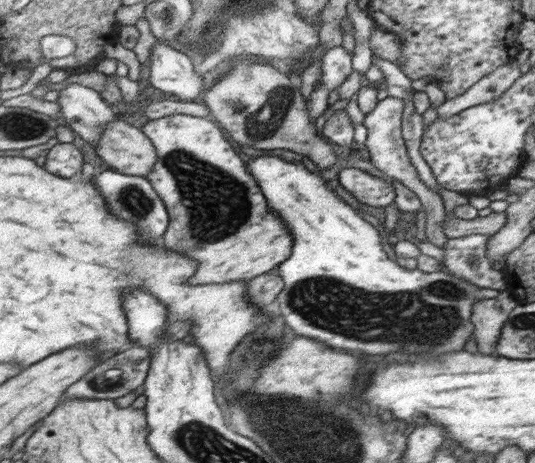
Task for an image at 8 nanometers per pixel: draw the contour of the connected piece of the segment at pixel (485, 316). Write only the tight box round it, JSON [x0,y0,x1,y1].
[473,288,518,354]

